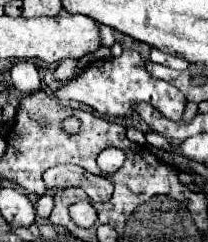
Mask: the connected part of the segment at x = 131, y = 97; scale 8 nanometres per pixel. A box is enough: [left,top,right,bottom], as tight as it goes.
[54,50,186,120]

